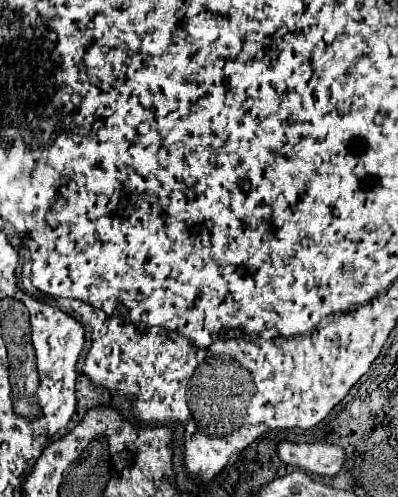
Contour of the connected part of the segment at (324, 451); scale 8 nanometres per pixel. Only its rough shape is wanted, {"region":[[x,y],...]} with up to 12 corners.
{"region":[[280,442],[282,462],[334,476],[344,450],[322,442]]}

